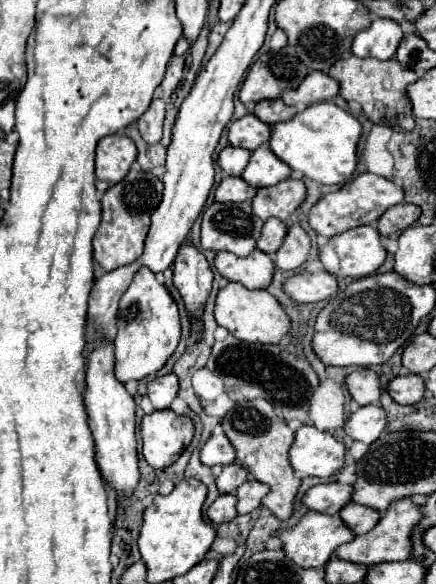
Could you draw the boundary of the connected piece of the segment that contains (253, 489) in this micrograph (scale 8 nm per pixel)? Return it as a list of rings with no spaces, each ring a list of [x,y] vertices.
[[[248,480],[236,490],[236,512],[238,514],[248,514],[260,506],[260,500],[268,494],[268,486],[260,484],[258,480]]]

